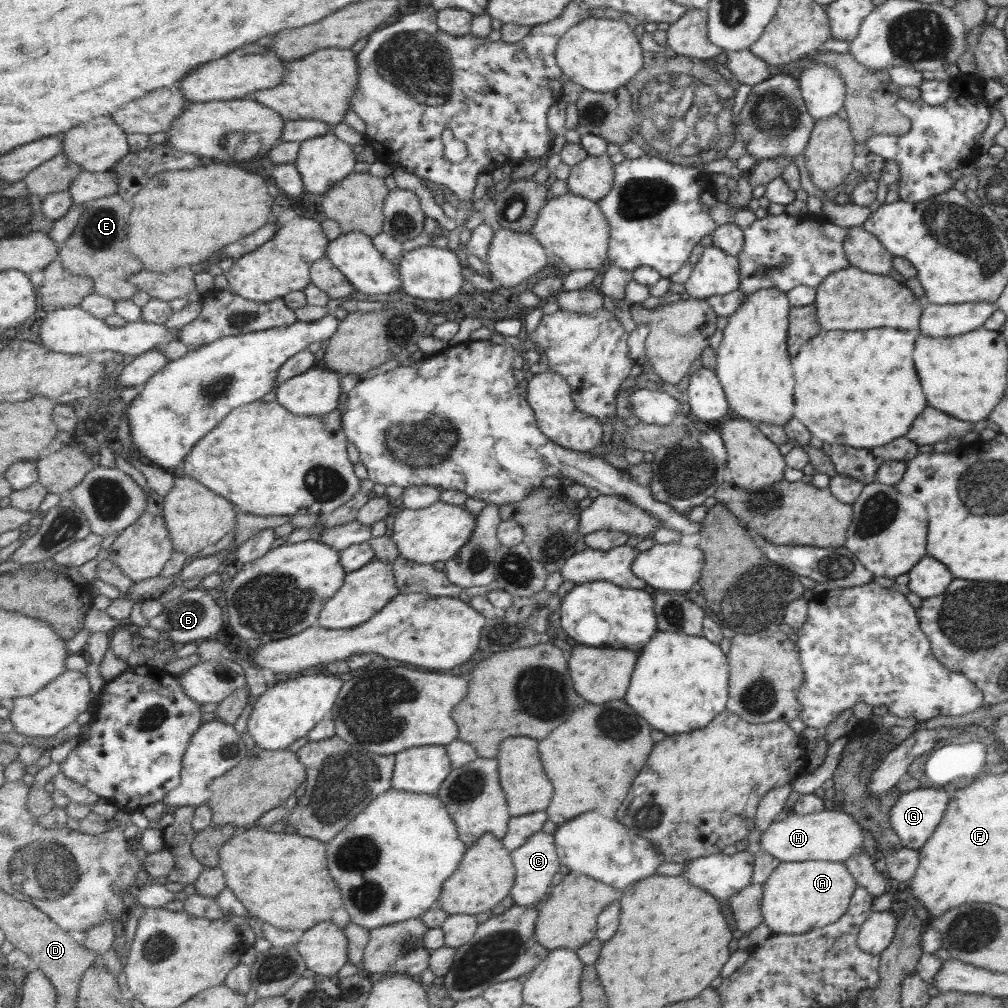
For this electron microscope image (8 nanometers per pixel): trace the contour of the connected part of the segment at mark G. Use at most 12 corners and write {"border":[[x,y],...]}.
{"border":[[948,791],[897,798],[890,823],[906,848],[925,846],[946,814]]}

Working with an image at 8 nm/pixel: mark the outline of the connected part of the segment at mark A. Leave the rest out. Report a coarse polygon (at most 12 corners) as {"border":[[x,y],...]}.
{"border":[[841,862],[780,863],[763,884],[774,934],[836,922],[857,882]]}

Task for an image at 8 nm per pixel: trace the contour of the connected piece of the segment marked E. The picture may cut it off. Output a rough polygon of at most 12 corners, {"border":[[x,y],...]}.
{"border":[[119,195],[85,206],[60,250],[95,292],[132,300],[145,269],[129,241],[133,205]]}

